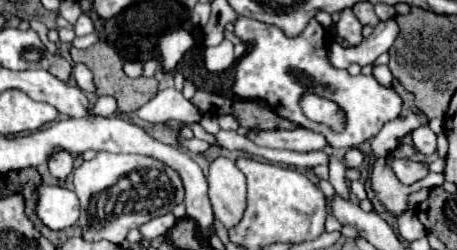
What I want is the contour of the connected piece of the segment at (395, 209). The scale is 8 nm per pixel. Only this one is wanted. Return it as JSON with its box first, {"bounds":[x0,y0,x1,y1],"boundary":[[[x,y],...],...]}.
{"bounds":[370,158,412,216],"boundary":[[[380,158],[374,164],[374,170],[370,174],[370,182],[372,182],[372,190],[378,194],[378,200],[396,216],[404,214],[408,208],[408,194],[412,192],[410,186],[398,184],[398,180],[394,180],[394,172],[390,172],[390,166],[384,158]]]}

